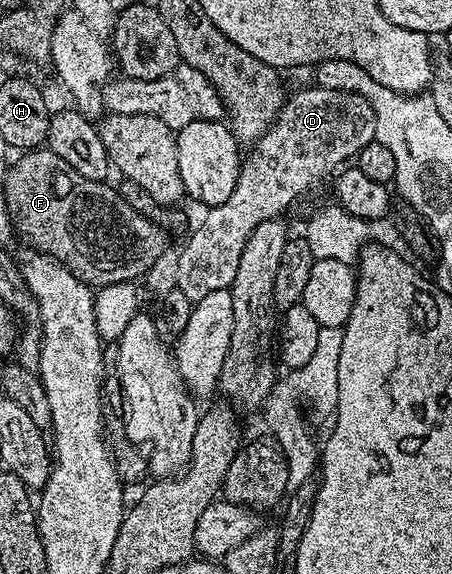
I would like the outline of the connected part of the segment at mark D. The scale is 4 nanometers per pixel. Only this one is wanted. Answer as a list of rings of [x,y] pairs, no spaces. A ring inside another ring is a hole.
[[[310,84],[307,90],[298,90],[289,95],[286,99],[285,105],[282,106],[282,110],[278,114],[278,119],[270,126],[269,130],[264,132],[264,136],[259,138],[256,145],[253,147],[254,155],[251,158],[247,157],[242,163],[242,172],[238,175],[238,183],[236,188],[232,192],[232,196],[228,196],[228,200],[224,200],[224,204],[219,206],[209,207],[205,211],[206,215],[202,218],[202,223],[193,230],[192,233],[185,239],[186,247],[182,250],[182,255],[178,258],[178,278],[176,278],[176,285],[181,291],[188,296],[188,300],[193,303],[204,300],[204,296],[210,295],[212,292],[220,292],[221,290],[229,290],[232,280],[236,280],[236,268],[240,268],[240,256],[244,252],[244,244],[248,244],[248,240],[252,236],[252,232],[262,222],[268,221],[270,218],[277,218],[285,215],[285,210],[313,184],[317,178],[322,178],[325,174],[333,175],[335,171],[339,169],[343,164],[353,159],[366,145],[374,141],[374,133],[376,132],[376,116],[374,115],[374,109],[372,104],[368,104],[368,100],[364,100],[364,96],[359,94],[353,94],[352,92],[344,92],[343,90],[333,90],[332,88],[324,88],[317,84]]]

